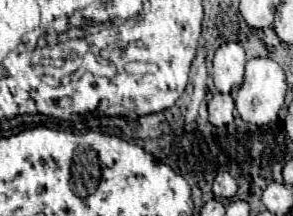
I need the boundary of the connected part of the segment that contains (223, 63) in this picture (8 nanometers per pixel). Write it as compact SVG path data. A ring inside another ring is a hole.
M225 43L217 49L213 59L213 83L221 93L235 97L243 85L245 51L239 43Z

